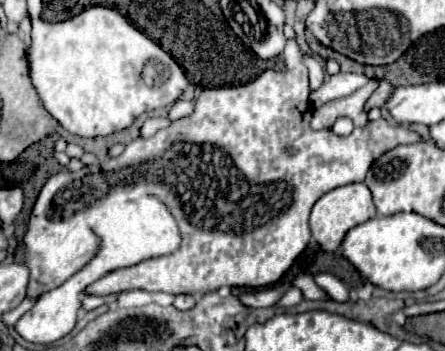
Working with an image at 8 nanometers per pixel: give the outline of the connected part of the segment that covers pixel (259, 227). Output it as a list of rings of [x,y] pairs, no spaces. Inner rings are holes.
[[[288,41],[284,49],[284,71],[266,69],[254,81],[236,87],[204,89],[194,101],[194,113],[174,121],[166,129],[160,129],[150,139],[136,139],[128,143],[120,157],[106,159],[98,165],[82,167],[80,171],[60,171],[52,175],[42,187],[32,215],[28,219],[28,229],[24,233],[24,255],[26,267],[30,269],[30,283],[26,297],[38,299],[42,293],[56,289],[70,275],[80,271],[92,255],[98,251],[98,237],[92,231],[94,221],[98,221],[108,209],[120,207],[124,203],[136,203],[154,195],[166,203],[172,211],[182,243],[180,247],[162,257],[152,257],[132,265],[128,269],[116,269],[102,277],[100,281],[86,287],[88,295],[112,295],[128,289],[144,289],[150,293],[208,293],[222,285],[228,287],[268,287],[274,285],[294,263],[294,259],[306,249],[310,241],[308,217],[312,205],[328,191],[358,183],[368,173],[368,167],[386,151],[402,145],[416,143],[420,135],[402,125],[390,125],[386,119],[368,121],[364,127],[356,127],[350,135],[340,137],[330,129],[314,131],[310,129],[312,107],[308,103],[308,69],[302,63],[302,49],[296,41]],[[110,189],[101,199],[90,199],[88,191]]]

